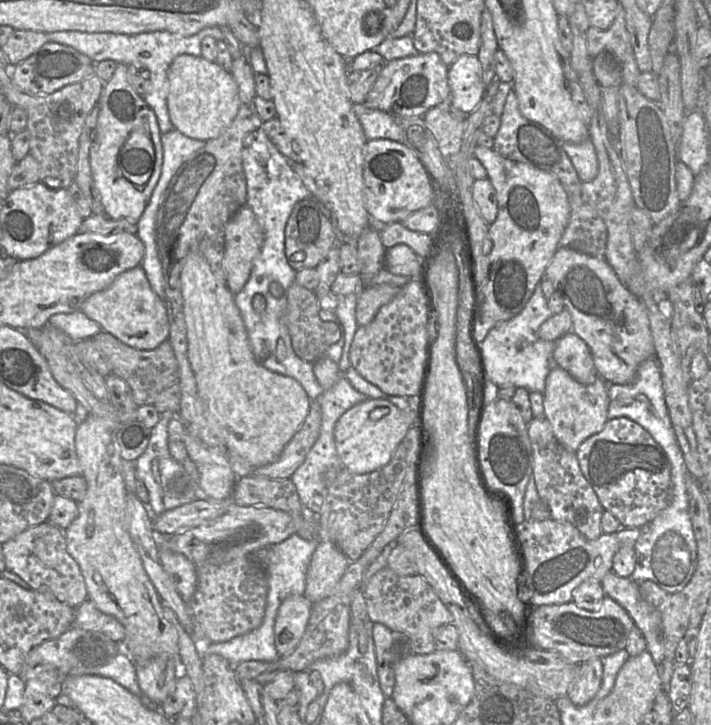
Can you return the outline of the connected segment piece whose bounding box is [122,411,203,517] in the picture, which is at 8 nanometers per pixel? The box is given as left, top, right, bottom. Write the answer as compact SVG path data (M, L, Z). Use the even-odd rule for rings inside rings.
M171 411L161 413L159 422L151 429L146 451L136 461L123 461L122 465L122 475L128 493L133 492L137 481L145 484L149 493L146 506L154 517L184 504L203 499L197 466L189 459L178 462L170 456L168 425L174 414Z

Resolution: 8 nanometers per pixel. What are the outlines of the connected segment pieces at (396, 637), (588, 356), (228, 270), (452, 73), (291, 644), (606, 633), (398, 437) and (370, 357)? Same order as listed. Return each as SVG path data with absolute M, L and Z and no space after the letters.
M380 623L373 624L372 636L380 688L386 698L390 698L395 685L397 667L412 653L411 641L405 634Z
M572 332L555 341L553 362L581 384L589 385L600 378L589 347Z
M241 206L225 227L222 267L227 287L238 293L247 283L253 261L264 241L264 232L253 210Z
M477 55L460 56L449 65L448 83L452 104L465 113L473 112L486 93Z
M293 594L283 601L274 622L275 646L280 657L287 657L297 648L313 605L304 594Z
M605 597L597 611L580 608L573 602L535 608L531 605L531 614L524 624L524 636L536 647L552 651L568 663L581 665L624 649L633 628L633 620L625 609Z
M367 398L347 410L334 428L336 451L342 468L352 474L367 474L386 465L414 425L414 414L385 399Z
M418 280L402 285L397 295L380 308L371 323L358 326L349 348L351 368L385 394L420 396L427 364L429 326L429 309Z

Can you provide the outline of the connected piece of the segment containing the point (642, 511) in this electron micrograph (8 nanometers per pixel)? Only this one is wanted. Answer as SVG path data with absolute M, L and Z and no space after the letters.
M624 417L608 420L601 432L589 437L580 445L576 451L576 456L584 477L595 491L603 509L615 516L624 528L643 528L669 506L672 490L671 463L664 449L653 439L650 433L638 423Z

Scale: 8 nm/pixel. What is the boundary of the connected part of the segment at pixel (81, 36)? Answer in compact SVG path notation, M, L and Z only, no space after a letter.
M210 27L193 36L180 36L167 31L154 31L138 34L118 34L112 32L79 32L56 31L46 33L49 42L70 46L87 56L93 63L103 60L113 60L125 65L132 64L144 68L149 72L148 89L142 95L144 101L153 110L162 133L171 131L173 125L170 121L167 108L168 78L170 64L175 57L182 54L201 56L201 42L210 36L218 40L224 39L224 34L219 27Z

